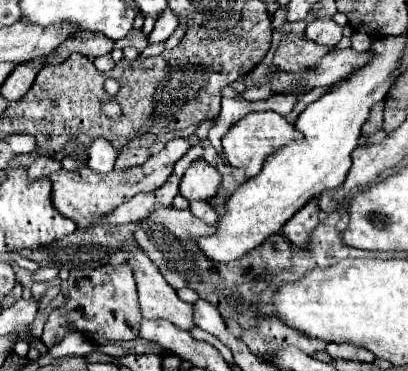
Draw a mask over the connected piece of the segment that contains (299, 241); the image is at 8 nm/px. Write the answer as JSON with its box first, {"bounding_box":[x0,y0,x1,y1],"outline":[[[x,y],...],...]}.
{"bounding_box":[282,199,320,249],"outline":[[[318,199],[308,201],[284,227],[282,227],[282,235],[298,249],[302,249],[308,243],[310,233],[316,229],[320,217],[318,217]]]}

